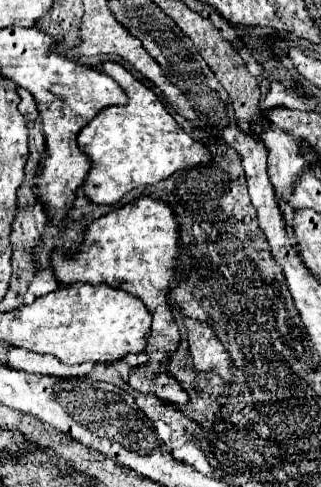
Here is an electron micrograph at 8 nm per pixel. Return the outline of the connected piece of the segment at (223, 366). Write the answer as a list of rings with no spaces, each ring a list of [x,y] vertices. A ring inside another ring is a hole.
[[[183,318],[189,340],[189,356],[193,360],[193,370],[199,374],[215,372],[223,378],[227,386],[233,384],[233,364],[225,346],[215,338],[215,330],[207,322],[193,318]]]

